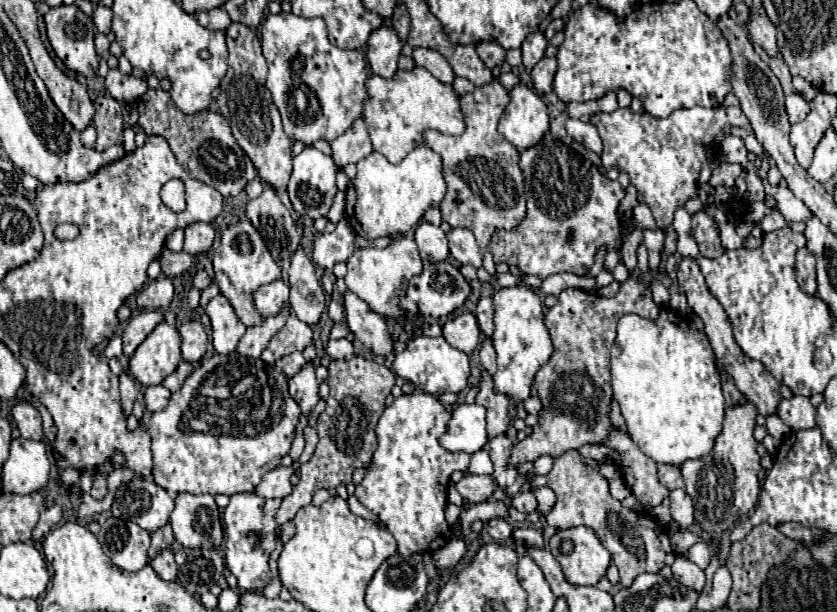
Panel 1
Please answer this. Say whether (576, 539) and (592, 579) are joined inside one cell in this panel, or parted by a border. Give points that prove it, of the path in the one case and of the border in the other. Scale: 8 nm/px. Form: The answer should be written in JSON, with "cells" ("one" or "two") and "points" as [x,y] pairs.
{"cells":"one","points":[[590,541]]}

